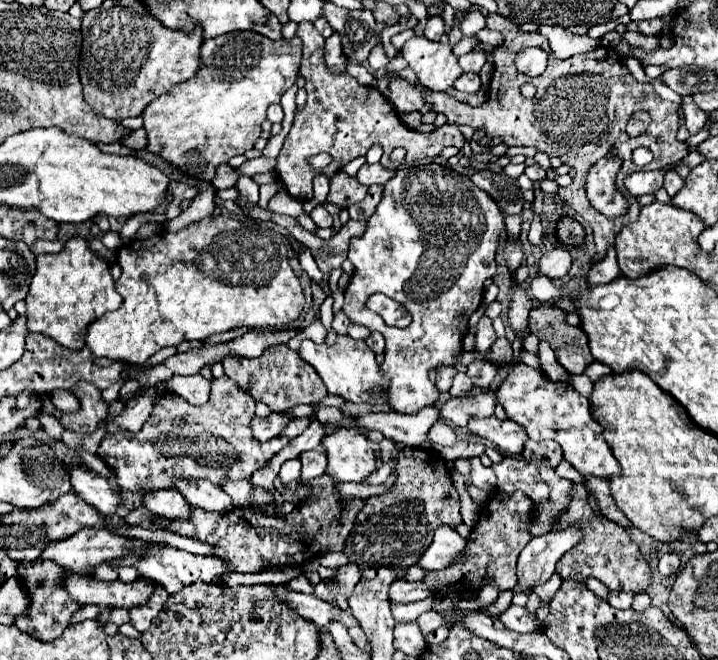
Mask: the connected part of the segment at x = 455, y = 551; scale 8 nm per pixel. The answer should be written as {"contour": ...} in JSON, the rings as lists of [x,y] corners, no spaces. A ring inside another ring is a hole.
{"contour":[[[439,525],[439,529],[435,529],[433,543],[429,545],[427,553],[423,553],[423,557],[417,561],[417,565],[425,571],[443,569],[445,565],[461,557],[463,547],[465,539],[455,529],[451,529],[449,525]]]}

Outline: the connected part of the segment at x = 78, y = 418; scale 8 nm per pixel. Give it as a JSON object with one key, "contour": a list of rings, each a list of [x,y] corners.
{"contour":[[[77,383],[73,387],[73,393],[77,395],[77,399],[81,401],[81,409],[77,413],[69,413],[61,417],[61,423],[65,429],[89,435],[95,431],[97,423],[105,419],[107,415],[107,405],[101,399],[101,391],[95,389],[95,385],[91,383]]]}

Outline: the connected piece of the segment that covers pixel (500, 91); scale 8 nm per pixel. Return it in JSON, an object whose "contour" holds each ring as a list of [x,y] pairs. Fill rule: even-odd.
{"contour":[[[489,15],[487,17],[487,29],[495,29],[503,33],[503,43],[493,49],[495,59],[495,73],[491,79],[491,93],[485,103],[479,107],[461,103],[449,95],[443,93],[429,93],[425,95],[425,101],[433,105],[435,113],[445,113],[447,123],[455,125],[469,125],[473,129],[485,129],[485,133],[491,139],[499,139],[505,145],[525,145],[535,147],[541,153],[547,153],[549,157],[559,157],[563,163],[575,167],[577,175],[573,177],[571,189],[573,193],[557,193],[567,205],[575,209],[577,215],[581,215],[593,229],[597,255],[595,261],[601,261],[605,257],[605,251],[609,245],[613,245],[615,235],[619,233],[621,225],[629,223],[629,215],[623,217],[603,217],[583,193],[583,185],[587,179],[587,169],[591,163],[599,161],[599,157],[609,155],[609,147],[615,143],[615,155],[623,161],[623,169],[619,171],[619,181],[627,177],[629,173],[637,171],[639,167],[631,161],[631,151],[635,147],[647,147],[655,155],[649,165],[643,169],[661,169],[669,163],[677,163],[687,155],[687,145],[679,143],[675,139],[677,135],[677,109],[679,105],[663,101],[649,83],[639,83],[629,73],[623,59],[609,47],[597,47],[583,55],[573,55],[569,59],[553,59],[549,53],[549,67],[539,77],[527,77],[521,75],[515,67],[515,55],[525,45],[539,45],[541,49],[549,51],[549,43],[541,33],[521,33],[517,23],[507,21],[501,15]],[[531,83],[535,85],[537,93],[533,99],[525,99],[521,95],[521,85]],[[645,109],[651,115],[651,125],[647,127],[645,135],[631,139],[625,131],[625,125],[629,117],[637,111]]]}

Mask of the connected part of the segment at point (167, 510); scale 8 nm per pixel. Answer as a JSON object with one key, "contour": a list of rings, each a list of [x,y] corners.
{"contour":[[[161,489],[155,493],[147,493],[143,497],[143,505],[165,519],[187,519],[191,517],[189,501],[177,489]]]}

